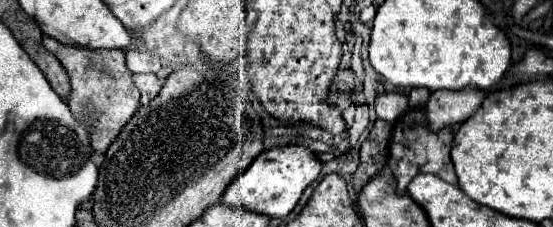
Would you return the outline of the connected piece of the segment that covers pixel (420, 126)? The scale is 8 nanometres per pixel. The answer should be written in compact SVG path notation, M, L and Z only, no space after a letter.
M411 107L401 117L395 119L387 165L391 167L391 171L397 179L397 193L407 193L407 185L419 173L433 173L433 175L445 179L447 183L457 185L457 177L455 177L453 163L449 157L449 149L453 143L453 129L445 127L439 131L431 131L429 121L425 121L425 119L427 117L425 117L423 107Z

